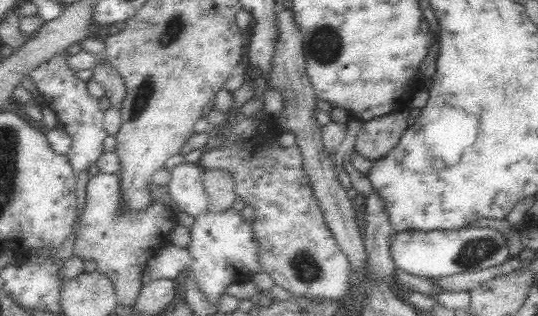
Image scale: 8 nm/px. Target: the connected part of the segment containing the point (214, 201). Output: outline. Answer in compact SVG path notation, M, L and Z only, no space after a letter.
M225 168L205 169L203 185L209 200L210 212L224 212L226 208L233 207L238 198L235 191L235 180Z

